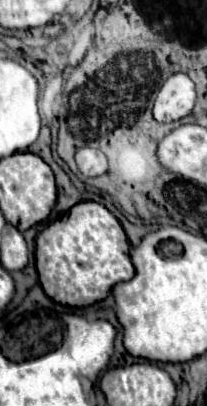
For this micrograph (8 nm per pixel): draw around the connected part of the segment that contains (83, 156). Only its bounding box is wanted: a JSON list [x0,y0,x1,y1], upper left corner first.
[76,147,108,177]

